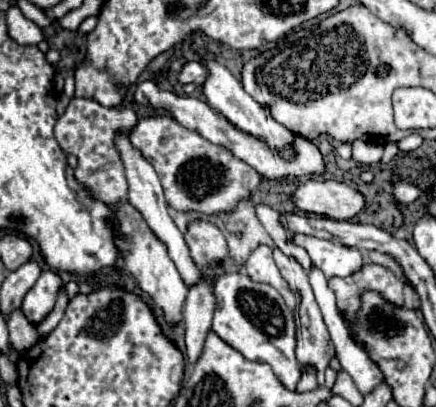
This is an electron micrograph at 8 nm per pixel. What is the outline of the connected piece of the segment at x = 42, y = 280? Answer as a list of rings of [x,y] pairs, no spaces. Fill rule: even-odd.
[[[48,270],[48,272],[42,272],[36,284],[28,290],[28,294],[24,296],[22,312],[32,326],[40,324],[52,312],[60,288],[62,288],[60,276]]]

